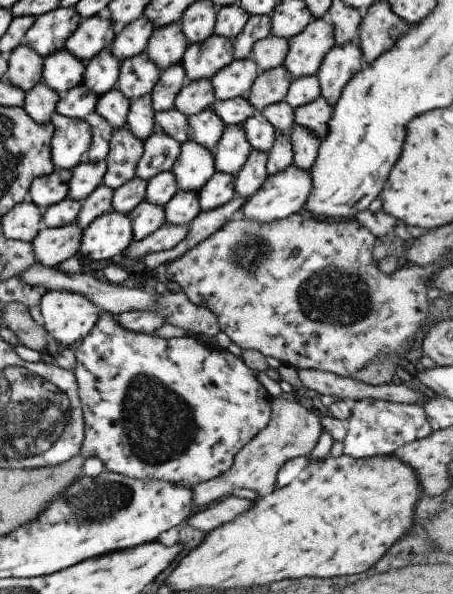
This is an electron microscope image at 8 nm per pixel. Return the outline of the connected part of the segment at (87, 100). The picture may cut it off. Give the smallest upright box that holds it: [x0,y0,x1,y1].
[54,84,98,118]

